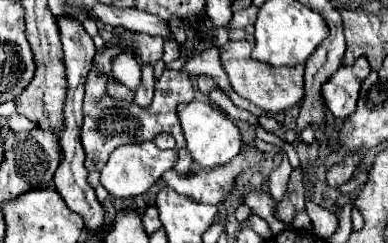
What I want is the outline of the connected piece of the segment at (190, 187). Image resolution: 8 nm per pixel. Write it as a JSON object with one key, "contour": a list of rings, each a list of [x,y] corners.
{"contour":[[[242,147],[242,153],[222,167],[200,169],[200,171],[186,173],[186,175],[170,169],[162,175],[162,181],[168,187],[172,187],[176,193],[192,197],[198,203],[218,205],[230,195],[234,179],[240,173],[244,173],[246,169],[256,167],[262,159],[264,159],[264,155],[260,151]]]}

